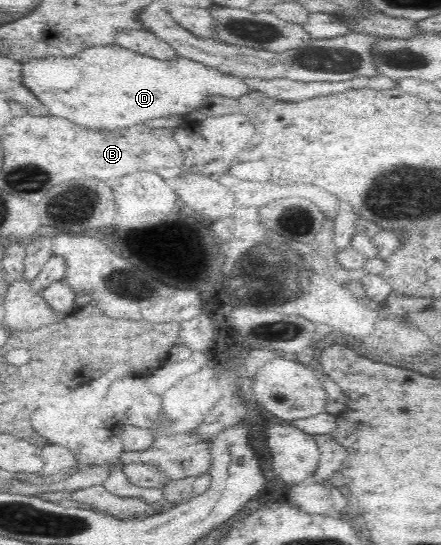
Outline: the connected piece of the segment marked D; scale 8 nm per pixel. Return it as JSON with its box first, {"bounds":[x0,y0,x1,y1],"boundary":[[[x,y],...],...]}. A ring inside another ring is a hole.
{"bounds":[22,44,251,130],"boundary":[[[116,44],[114,45],[96,45],[82,49],[79,54],[74,57],[34,57],[30,61],[22,63],[22,83],[30,89],[30,93],[36,95],[38,100],[42,101],[42,104],[46,106],[50,115],[54,115],[60,118],[68,119],[82,126],[82,128],[90,128],[90,130],[120,130],[120,128],[130,128],[134,124],[140,124],[140,122],[146,123],[164,123],[173,118],[185,118],[190,112],[200,108],[204,99],[210,95],[222,95],[228,98],[238,98],[243,94],[249,93],[251,89],[249,86],[240,79],[240,77],[224,74],[216,68],[208,67],[206,64],[196,62],[184,57],[178,57],[176,60],[158,60],[150,56],[143,56],[139,53],[127,50]]]}

